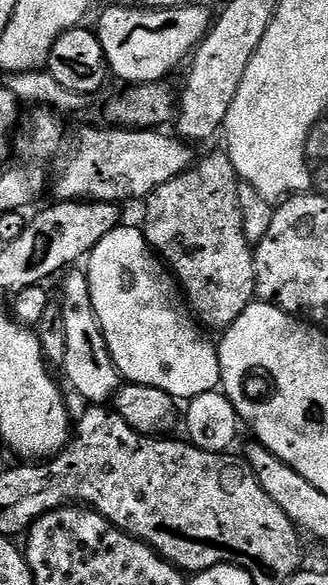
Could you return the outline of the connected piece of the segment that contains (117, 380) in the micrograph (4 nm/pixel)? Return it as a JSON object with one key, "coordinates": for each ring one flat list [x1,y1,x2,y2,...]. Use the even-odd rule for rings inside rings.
{"coordinates":[[76,267,65,272,62,280,64,280,62,308,66,319,66,359,62,372,68,376,69,383,88,400,88,403,111,402,122,384,122,378,108,350,102,327,98,323,98,315,94,311,94,299,90,299,88,274,83,268]]}

